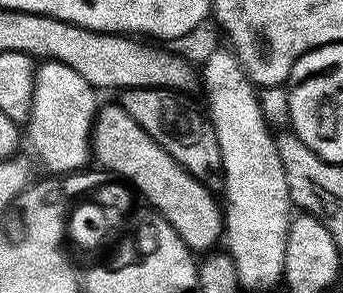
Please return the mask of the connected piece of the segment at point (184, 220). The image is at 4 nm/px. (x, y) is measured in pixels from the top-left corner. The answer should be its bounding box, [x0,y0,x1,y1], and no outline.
[91,102,223,253]

